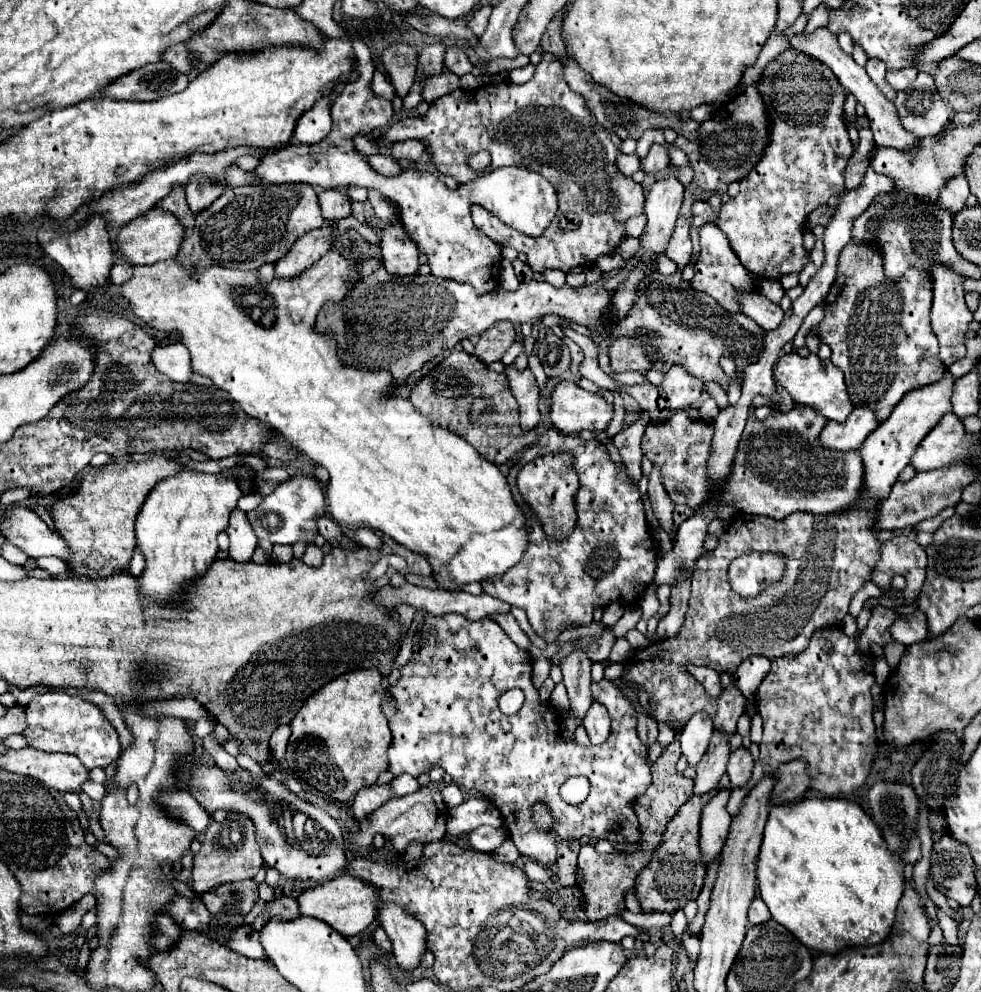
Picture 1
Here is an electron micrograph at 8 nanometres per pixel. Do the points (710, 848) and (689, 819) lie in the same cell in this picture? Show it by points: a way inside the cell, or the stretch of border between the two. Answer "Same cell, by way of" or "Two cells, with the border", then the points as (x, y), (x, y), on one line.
Two cells, with the border (706, 869), (700, 859), (699, 838), (702, 811), (703, 808), (717, 795), (717, 792), (719, 792), (720, 788)

